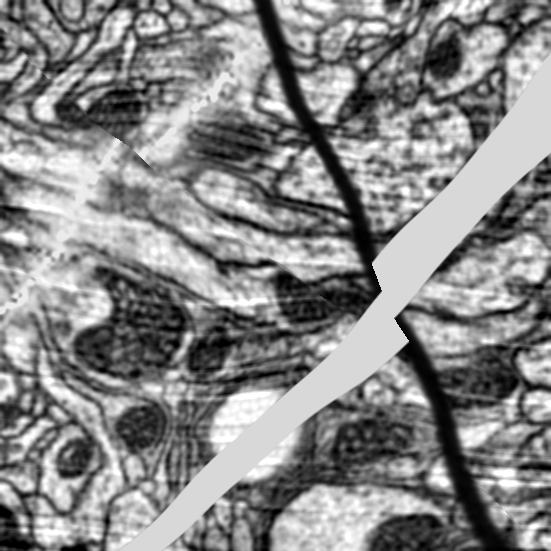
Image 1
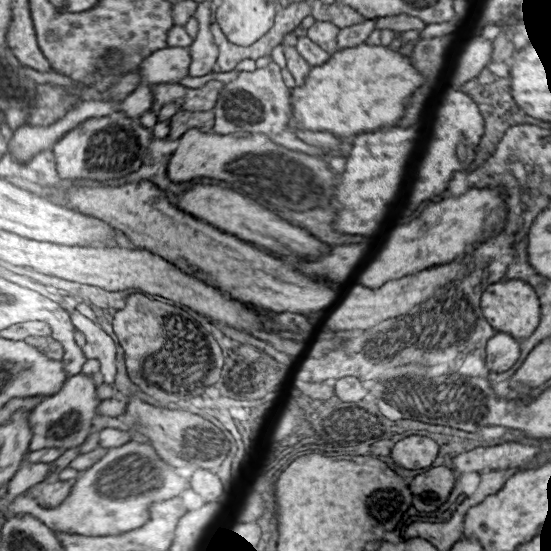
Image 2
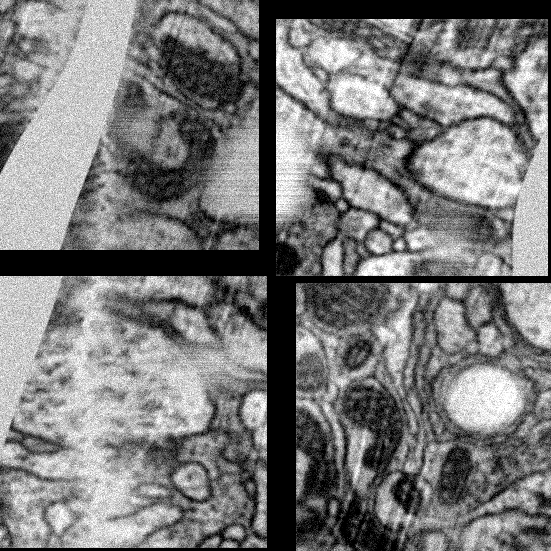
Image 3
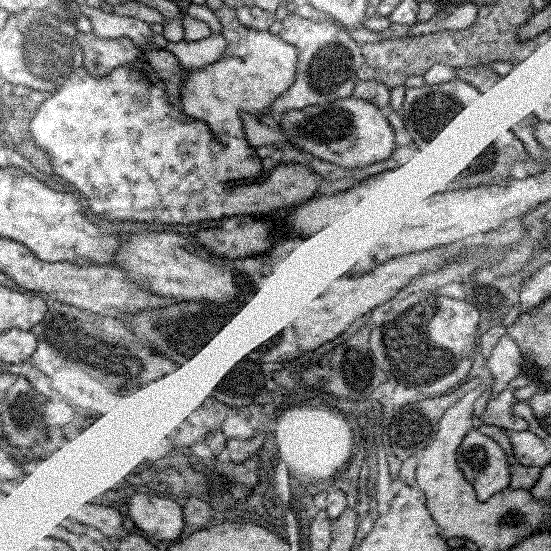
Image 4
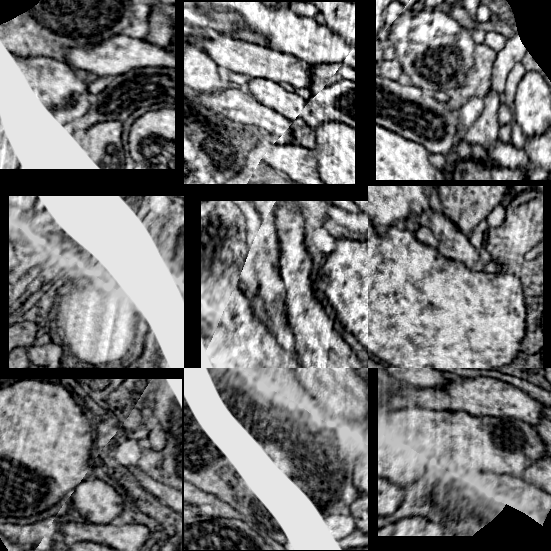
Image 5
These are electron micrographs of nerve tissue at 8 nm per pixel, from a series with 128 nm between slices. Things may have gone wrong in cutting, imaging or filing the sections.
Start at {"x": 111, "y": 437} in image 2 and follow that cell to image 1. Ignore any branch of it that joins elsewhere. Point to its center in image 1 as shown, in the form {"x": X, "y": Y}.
{"x": 17, "y": 448}

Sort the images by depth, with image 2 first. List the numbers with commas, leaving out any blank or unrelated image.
2, 1, 4, 5, 3

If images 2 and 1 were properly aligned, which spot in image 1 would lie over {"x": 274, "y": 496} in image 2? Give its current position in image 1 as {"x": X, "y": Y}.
{"x": 281, "y": 536}

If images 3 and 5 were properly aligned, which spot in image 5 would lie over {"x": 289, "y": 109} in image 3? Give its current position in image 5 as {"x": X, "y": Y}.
{"x": 223, "y": 18}

